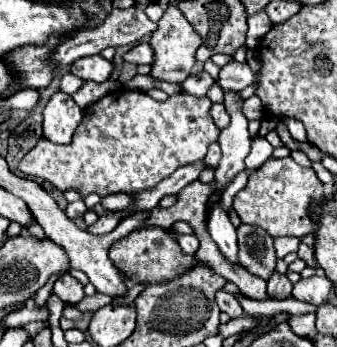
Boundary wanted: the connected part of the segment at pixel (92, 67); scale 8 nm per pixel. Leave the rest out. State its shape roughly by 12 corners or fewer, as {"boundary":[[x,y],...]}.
{"boundary":[[79,58],[71,72],[83,80],[107,82],[113,62]]}

